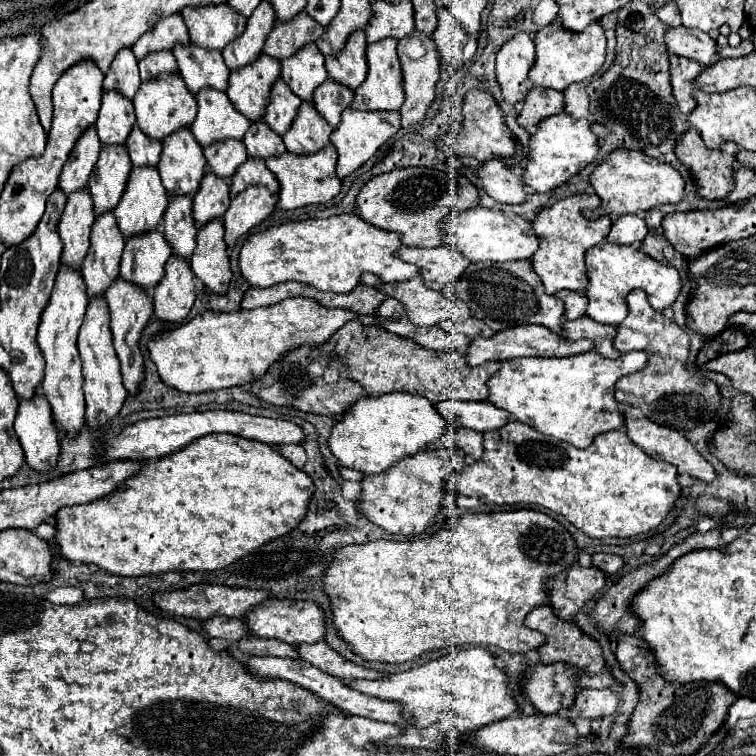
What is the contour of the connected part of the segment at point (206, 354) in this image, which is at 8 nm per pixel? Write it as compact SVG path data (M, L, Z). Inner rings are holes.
M287 298L279 304L257 308L257 310L237 310L237 312L201 312L195 318L191 318L187 324L173 328L171 332L165 332L157 336L157 340L149 342L151 358L159 370L161 380L167 386L173 386L181 392L211 392L211 390L223 390L231 386L245 386L261 376L265 376L267 368L271 364L279 362L287 352L299 348L299 346L323 346L327 340L343 328L347 322L359 320L363 326L381 326L379 316L357 316L351 310L335 308L329 310L315 300L309 298Z

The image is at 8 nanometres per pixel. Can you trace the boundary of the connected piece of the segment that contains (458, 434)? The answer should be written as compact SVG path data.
M455 428L453 436L443 438L445 446L459 448L465 456L471 456L475 460L481 460L483 456L483 434L471 430L471 428Z

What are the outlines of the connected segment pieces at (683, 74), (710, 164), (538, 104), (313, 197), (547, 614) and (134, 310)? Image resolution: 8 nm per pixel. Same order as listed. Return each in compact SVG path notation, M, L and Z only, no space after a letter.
M671 56L671 84L675 100L683 114L691 114L695 110L695 80L703 72L703 66L695 60L687 60L681 56Z
M693 128L683 136L683 140L675 146L675 154L679 156L679 160L693 172L697 186L699 186L699 194L703 198L709 200L723 200L727 194L731 194L731 190L735 188L735 174L733 174L733 162L735 162L735 152L739 150L739 146L735 142L725 142L723 148L719 150L711 150L703 144L703 138L699 136L699 132L695 132Z
M533 88L523 104L523 110L519 112L519 124L527 128L529 132L535 132L541 120L547 116L555 116L565 110L565 96L563 92L545 90L545 88Z
M333 146L323 148L315 154L307 154L307 156L295 156L295 154L285 152L279 158L267 158L265 164L279 180L281 192L279 192L277 208L281 210L295 210L295 208L311 206L311 204L327 204L341 192L341 182L335 176L337 152Z
M545 604L545 606L535 608L525 618L525 624L529 628L533 628L533 630L543 632L547 636L547 642L543 644L543 648L539 648L543 664L563 662L563 664L577 666L581 670L581 680L579 680L581 688L617 688L617 690L621 690L619 680L615 680L611 676L611 672L607 672L607 662L603 660L601 644L595 638L591 638L585 632L581 632L581 628L577 628L573 622L567 622L567 620L561 620L559 616L555 616L555 612L553 612L551 606Z
M115 280L111 288L105 292L105 300L109 306L111 314L111 332L113 332L113 346L117 352L117 358L121 362L121 374L123 374L123 386L131 396L139 392L141 382L145 378L145 368L143 368L143 354L139 348L139 340L143 334L143 328L147 326L151 314L153 314L153 300L147 292L143 292L139 286L129 284L125 280Z

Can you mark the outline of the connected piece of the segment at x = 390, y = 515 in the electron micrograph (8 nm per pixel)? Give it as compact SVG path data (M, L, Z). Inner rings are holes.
M443 448L443 450L427 450L423 454L409 456L407 460L401 460L395 464L395 468L389 468L387 472L381 472L379 476L365 476L361 486L363 486L363 496L361 496L361 512L377 526L387 530L389 534L403 534L403 536L417 536L421 532L427 532L435 526L437 514L443 510L443 496L447 494L445 482L449 474L461 472L465 464L463 454L455 454L455 450Z

